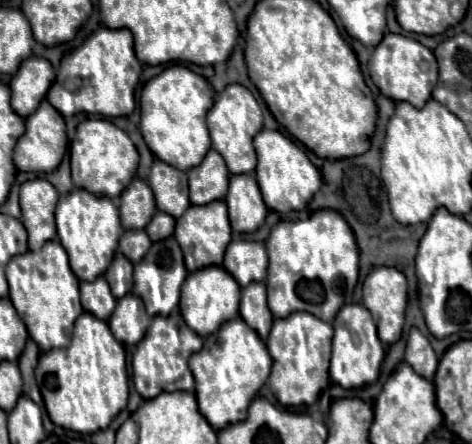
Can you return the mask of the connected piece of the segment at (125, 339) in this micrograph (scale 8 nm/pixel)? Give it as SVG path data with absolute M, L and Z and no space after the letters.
M129 293L117 301L117 307L107 323L117 341L123 345L137 345L145 337L151 317L147 315L141 297Z

